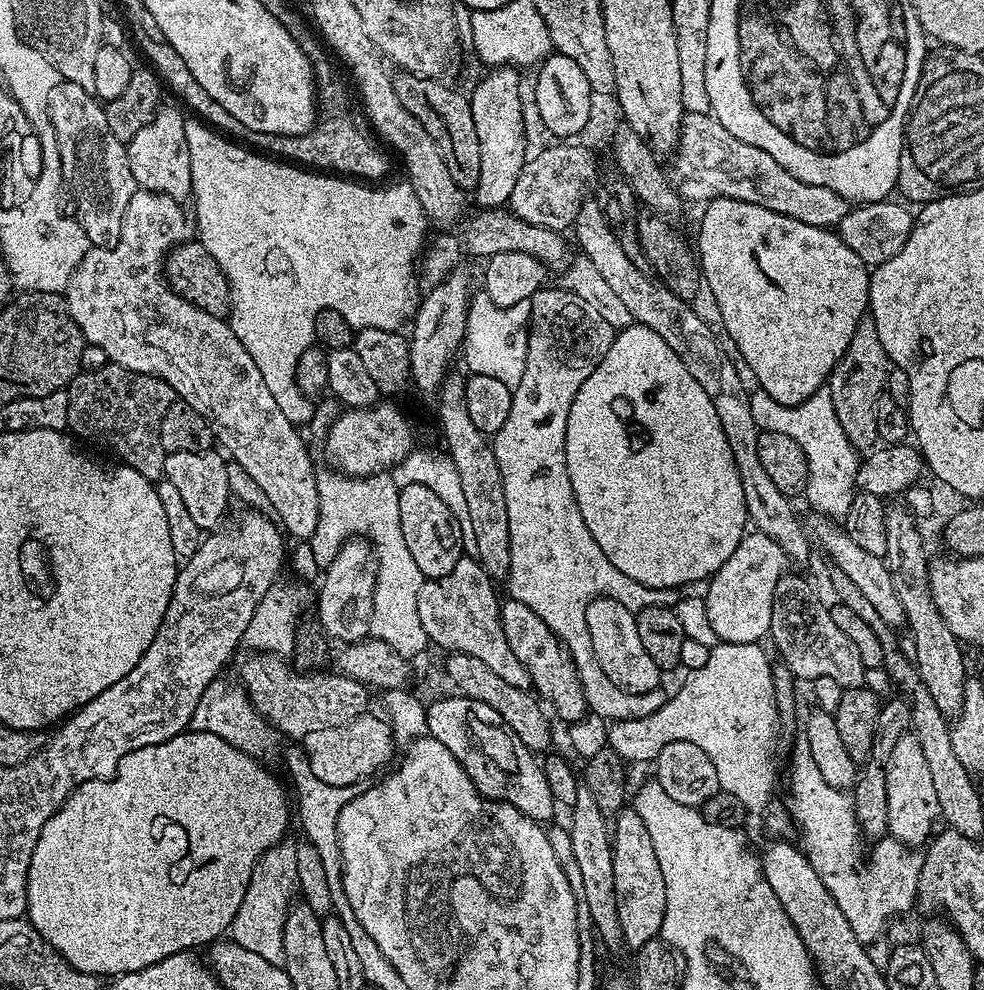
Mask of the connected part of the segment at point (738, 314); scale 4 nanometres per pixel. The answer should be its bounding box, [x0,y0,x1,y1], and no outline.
[698,198,870,406]

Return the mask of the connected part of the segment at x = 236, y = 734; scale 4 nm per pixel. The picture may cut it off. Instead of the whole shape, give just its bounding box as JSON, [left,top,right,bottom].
[191,678,282,761]

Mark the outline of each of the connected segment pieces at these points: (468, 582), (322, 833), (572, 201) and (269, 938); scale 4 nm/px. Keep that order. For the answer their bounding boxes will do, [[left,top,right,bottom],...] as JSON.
[[418,562,531,689],[288,746,356,878],[510,142,596,233],[230,838,298,966]]

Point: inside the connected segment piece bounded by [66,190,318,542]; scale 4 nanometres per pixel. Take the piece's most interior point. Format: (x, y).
(120, 297)

